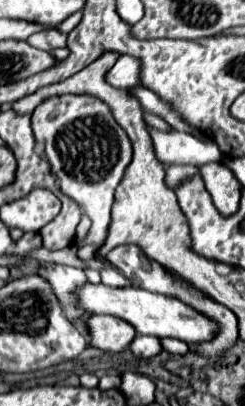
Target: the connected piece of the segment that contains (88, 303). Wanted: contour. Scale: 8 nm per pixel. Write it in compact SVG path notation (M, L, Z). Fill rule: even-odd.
M85 282L83 286L77 288L75 294L77 294L77 304L87 312L83 315L83 320L89 318L88 314L109 314L109 316L117 316L117 318L129 322L137 330L137 334L151 334L157 338L163 338L163 336L179 338L179 340L187 342L189 346L211 340L217 334L215 322L201 316L191 306L187 306L175 298L163 296L163 294L147 292L143 288L133 288L133 286L113 288L113 286L105 286L103 282L101 284ZM189 336L193 336L193 338L189 338Z

